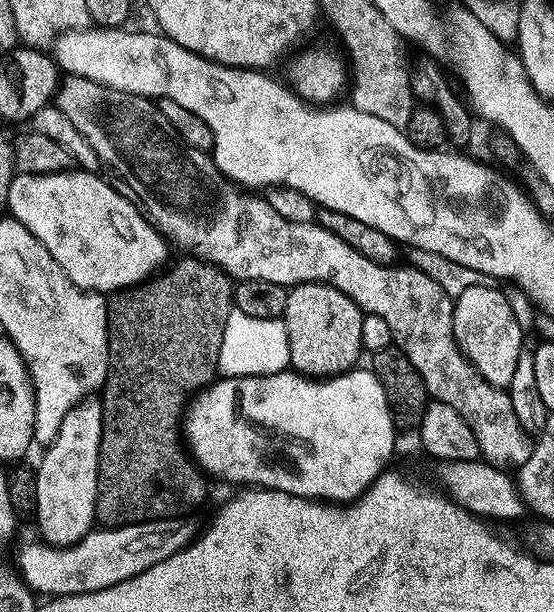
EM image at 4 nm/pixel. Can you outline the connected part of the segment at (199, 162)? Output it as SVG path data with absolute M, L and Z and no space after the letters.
M68 76L57 89L54 102L82 132L82 136L90 140L90 148L98 152L101 163L112 169L111 177L120 178L119 185L124 189L124 198L134 203L173 247L181 246L185 255L214 263L233 280L266 280L270 284L282 284L289 288L307 282L325 282L346 292L346 296L350 296L350 300L354 300L354 304L358 304L365 314L382 316L386 324L390 324L393 343L402 352L406 352L412 370L418 375L424 389L435 401L454 408L473 429L480 449L479 457L483 461L500 470L511 471L524 466L526 460L530 460L534 445L533 435L524 431L518 422L507 389L487 382L460 351L452 323L454 299L426 272L409 264L400 266L401 264L376 263L316 222L291 222L278 216L278 212L274 212L272 205L263 197L253 196L248 192L231 194L228 190L220 190L216 183L218 171L211 153L188 145L176 133L170 120L166 120L163 109L151 98L123 94L121 90L111 90L109 86L89 78Z

